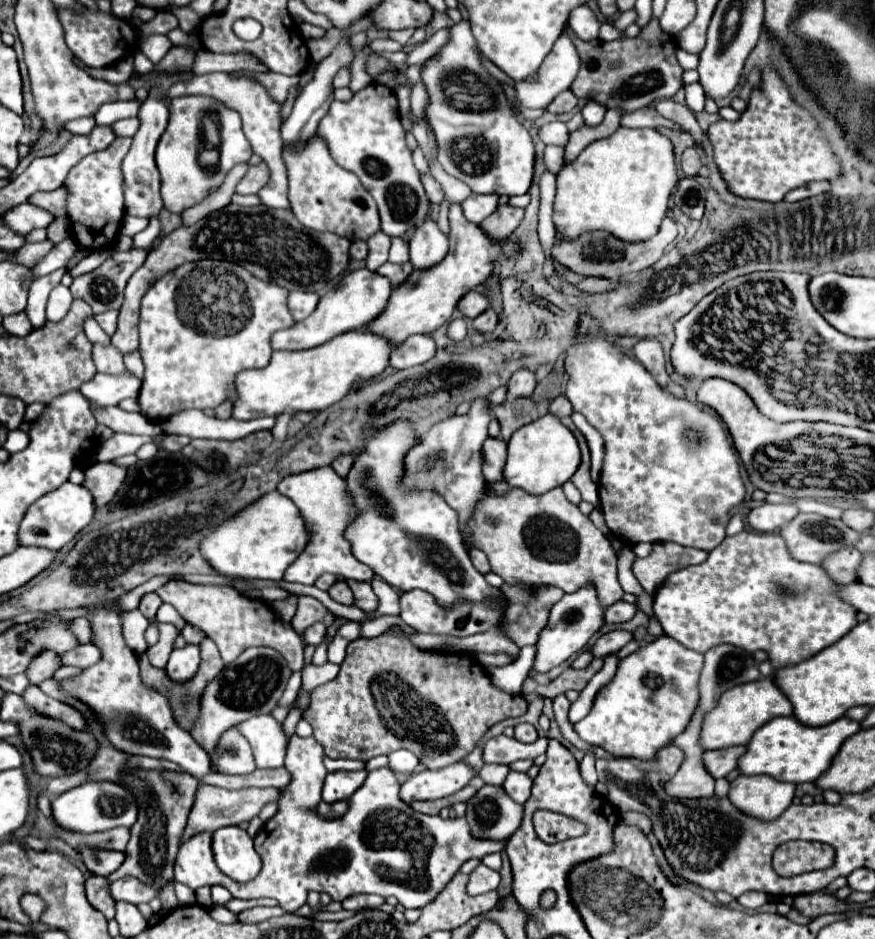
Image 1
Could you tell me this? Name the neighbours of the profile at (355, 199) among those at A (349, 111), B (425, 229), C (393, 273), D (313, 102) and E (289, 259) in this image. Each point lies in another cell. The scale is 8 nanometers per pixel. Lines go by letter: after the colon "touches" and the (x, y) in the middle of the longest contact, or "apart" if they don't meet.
A: touches (355, 175)
B: apart
C: apart
D: touches (300, 140)
E: touches (317, 230)

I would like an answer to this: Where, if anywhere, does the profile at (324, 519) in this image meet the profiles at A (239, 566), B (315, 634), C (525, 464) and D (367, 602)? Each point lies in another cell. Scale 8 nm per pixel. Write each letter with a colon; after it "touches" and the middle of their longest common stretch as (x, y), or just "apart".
A: touches (304, 526)
B: apart
C: apart
D: touches (357, 579)

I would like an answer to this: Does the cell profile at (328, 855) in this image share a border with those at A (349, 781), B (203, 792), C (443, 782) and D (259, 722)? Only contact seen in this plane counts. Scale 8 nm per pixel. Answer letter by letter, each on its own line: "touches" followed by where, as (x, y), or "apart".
A: touches (359, 786)
B: touches (194, 835)
C: touches (401, 796)
D: touches (285, 753)

